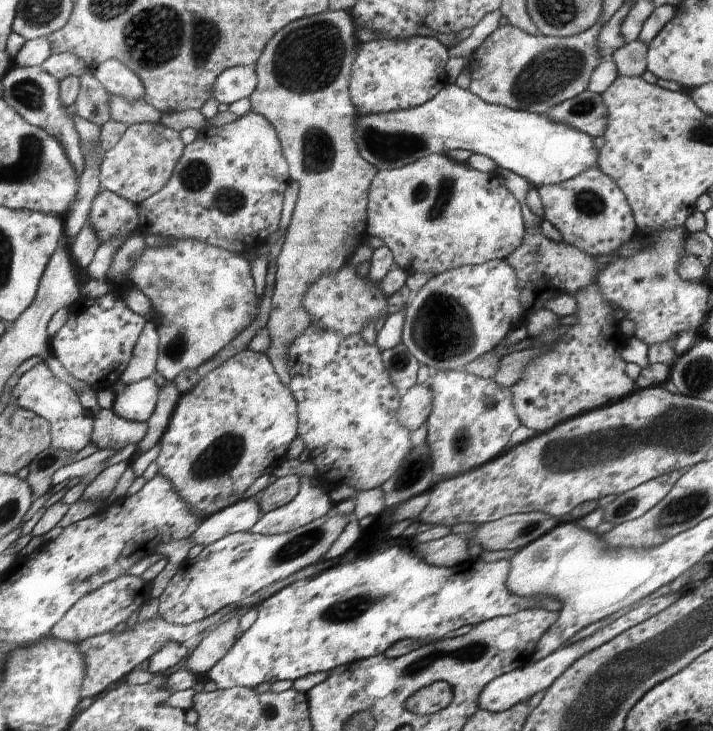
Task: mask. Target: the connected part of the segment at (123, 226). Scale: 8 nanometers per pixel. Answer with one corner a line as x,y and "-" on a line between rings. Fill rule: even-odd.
102,190
94,200
89,220
99,235
101,244
114,235
126,235
137,230
138,206
108,190

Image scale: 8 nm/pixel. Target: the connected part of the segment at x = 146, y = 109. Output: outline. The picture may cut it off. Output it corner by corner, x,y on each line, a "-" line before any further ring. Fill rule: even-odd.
109,94
109,112
111,120
126,124
127,127
139,123
161,121
161,113
143,99
129,101
126,98

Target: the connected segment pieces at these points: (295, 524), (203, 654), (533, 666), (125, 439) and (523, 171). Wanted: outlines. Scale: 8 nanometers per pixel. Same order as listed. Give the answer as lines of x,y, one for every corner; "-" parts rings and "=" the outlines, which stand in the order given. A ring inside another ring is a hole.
307,477
301,480
301,491
288,505
262,514
251,534
276,535
290,533
314,520
326,516
332,502
322,492
322,484
310,484
=
234,616
208,632
208,636
196,646
196,649
178,668
184,668
194,673
200,679
205,679
209,671
228,653
237,642
239,617
=
677,595
664,596
660,598
650,598
646,600
644,604
628,610
624,616
620,616
618,620
614,620
612,624
608,624
605,628
601,628
598,632
588,636
584,639
580,638
578,642
572,642
570,646
564,646
552,655
545,657
538,662
531,662
526,667
512,670
504,675
494,678
491,682
488,682
487,686
484,686
482,692
478,696
478,709
485,709
489,712
498,713
512,706
519,704
520,702
528,701
534,694
541,690
547,690
574,662
577,662
582,656
590,653
595,648
599,648
606,642
613,640
616,636
622,634
626,630
641,624
643,621
654,617
656,614
668,609
676,600
=
112,409
101,410
96,418
93,443
98,449
118,451
132,444
138,445
148,431
146,422
125,420
=
450,84
434,99
424,105
410,109
397,109
386,113
359,112
354,120
354,140
362,158
380,170
393,170
430,156
432,153
446,153
452,150
464,150
480,153
492,158
497,167
510,170
526,178
531,186
565,182
587,169
595,168
598,162
598,150
593,146
592,136
573,130
561,123
553,122
546,115
529,111
511,110
509,107
486,103
469,89

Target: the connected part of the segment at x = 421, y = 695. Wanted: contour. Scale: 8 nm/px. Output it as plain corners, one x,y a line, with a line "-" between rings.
437,681
411,696
406,702
406,707
413,714
434,715
452,702
452,686
448,682

